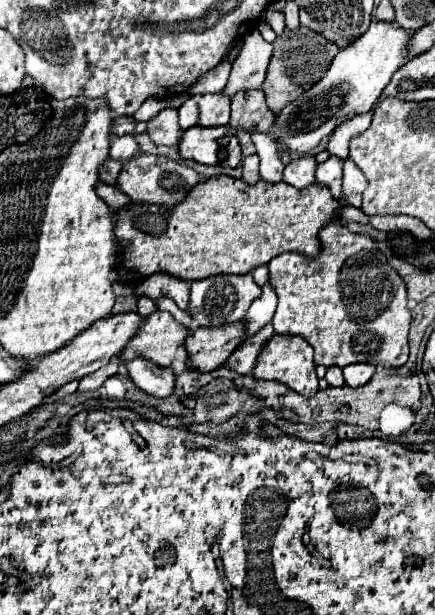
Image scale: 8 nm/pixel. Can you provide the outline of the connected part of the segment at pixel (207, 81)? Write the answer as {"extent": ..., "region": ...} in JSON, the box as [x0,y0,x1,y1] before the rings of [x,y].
{"extent":[189,61,231,97],"region":[[[221,61],[215,69],[209,69],[207,73],[203,73],[189,89],[189,93],[193,97],[197,95],[205,95],[205,93],[221,93],[227,85],[229,79],[229,71],[231,71],[231,63],[229,61]]]}

